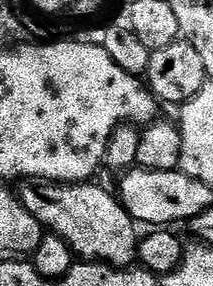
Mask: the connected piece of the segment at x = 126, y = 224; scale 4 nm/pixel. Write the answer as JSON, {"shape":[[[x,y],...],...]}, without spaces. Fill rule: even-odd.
{"shape":[[[29,179],[20,186],[19,200],[28,213],[35,215],[42,230],[59,235],[59,239],[67,242],[73,254],[82,262],[100,261],[103,265],[114,267],[132,266],[137,261],[138,226],[131,214],[121,206],[120,196],[116,192],[108,193],[103,186],[93,184],[97,183],[54,183],[40,179]]]}

